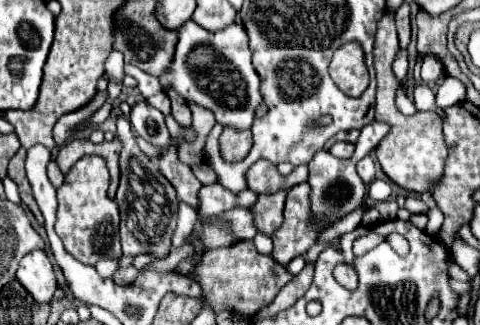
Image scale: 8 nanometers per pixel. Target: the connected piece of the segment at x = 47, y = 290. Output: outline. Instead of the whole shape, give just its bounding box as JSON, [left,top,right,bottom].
[16,249,56,303]

